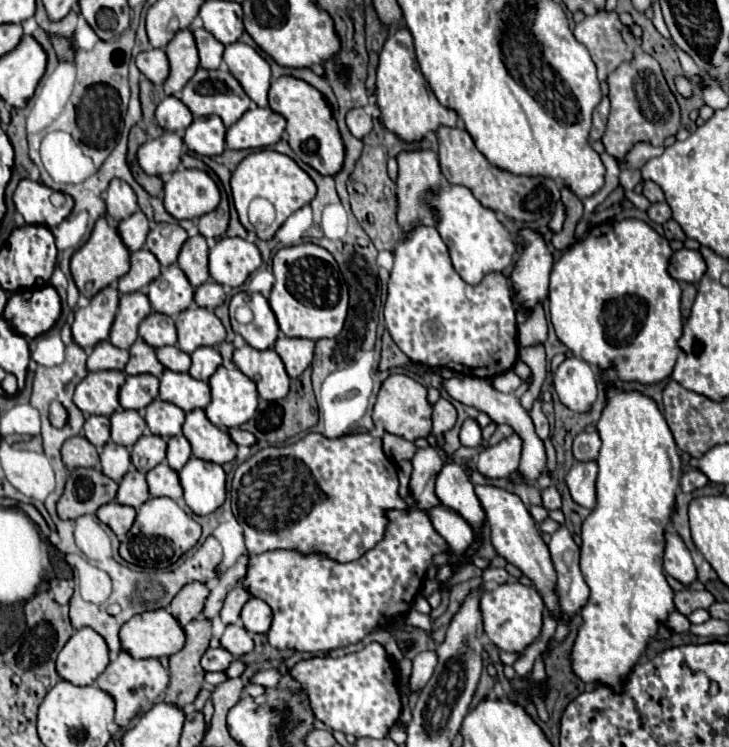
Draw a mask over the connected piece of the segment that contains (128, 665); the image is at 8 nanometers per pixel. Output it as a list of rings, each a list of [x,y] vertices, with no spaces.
[[[122,650],[120,656],[114,662],[110,662],[108,668],[98,676],[96,684],[98,684],[98,688],[102,688],[104,692],[108,692],[114,698],[116,724],[128,726],[130,722],[134,722],[134,718],[142,716],[144,712],[148,712],[154,706],[154,702],[158,702],[158,698],[166,692],[166,688],[170,684],[170,674],[156,658],[138,660],[138,658],[130,656],[126,650]]]

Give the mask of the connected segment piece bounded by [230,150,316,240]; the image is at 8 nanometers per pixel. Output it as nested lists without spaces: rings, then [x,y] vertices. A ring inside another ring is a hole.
[[[260,150],[260,152],[252,152],[248,154],[240,164],[238,168],[232,172],[232,198],[234,198],[234,206],[238,210],[238,216],[240,216],[240,222],[242,226],[248,230],[248,232],[256,232],[258,238],[262,240],[272,240],[276,230],[284,224],[284,220],[300,210],[302,206],[306,206],[314,196],[316,196],[316,184],[312,182],[312,178],[288,156],[284,154],[278,154],[274,150]],[[254,198],[266,198],[274,204],[276,208],[276,220],[272,226],[268,226],[266,230],[256,230],[250,220],[248,220],[248,204],[250,200]]]

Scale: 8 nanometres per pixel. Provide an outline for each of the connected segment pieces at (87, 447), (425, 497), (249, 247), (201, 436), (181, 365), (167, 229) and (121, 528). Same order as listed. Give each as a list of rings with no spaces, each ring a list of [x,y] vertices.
[[[74,436],[64,442],[62,460],[64,460],[66,468],[74,470],[78,466],[84,466],[84,468],[96,466],[100,458],[98,458],[98,450],[84,436]]]
[[[432,446],[418,448],[414,458],[414,472],[410,480],[410,490],[418,502],[416,508],[410,508],[406,514],[390,514],[390,526],[386,530],[386,538],[370,550],[370,554],[364,554],[358,562],[330,562],[328,558],[318,558],[318,554],[302,556],[294,554],[294,550],[274,550],[266,554],[250,554],[250,570],[244,578],[244,586],[250,590],[252,596],[262,598],[274,612],[272,626],[268,630],[268,642],[278,650],[300,650],[300,652],[328,652],[334,648],[344,648],[348,644],[356,644],[362,638],[368,636],[368,632],[378,630],[378,626],[390,624],[392,618],[404,614],[414,598],[420,594],[424,576],[428,566],[432,564],[432,556],[446,552],[444,538],[432,528],[428,516],[424,514],[426,508],[432,508],[440,504],[440,500],[434,494],[434,482],[438,472],[444,466],[444,460],[440,458],[438,450]]]
[[[220,238],[210,250],[210,276],[218,284],[238,288],[260,268],[262,256],[256,244],[242,238]]]
[[[196,408],[188,412],[182,430],[196,458],[202,458],[206,462],[218,462],[218,464],[226,464],[234,460],[236,442],[230,438],[226,428],[214,426],[206,418],[204,410]]]
[[[178,346],[156,348],[156,356],[168,370],[174,370],[174,372],[188,372],[190,370],[190,356],[186,352],[182,352]]]
[[[158,222],[150,230],[146,246],[160,260],[162,266],[170,266],[176,262],[180,248],[186,242],[186,238],[188,238],[188,234],[180,224]]]
[[[110,502],[106,506],[100,506],[96,516],[100,518],[100,522],[108,524],[116,536],[124,536],[134,524],[136,510],[132,506],[122,506],[118,502]]]

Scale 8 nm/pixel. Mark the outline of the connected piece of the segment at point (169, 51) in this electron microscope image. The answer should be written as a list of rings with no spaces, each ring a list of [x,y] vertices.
[[[180,30],[166,46],[166,56],[170,60],[170,76],[164,82],[164,92],[178,96],[186,82],[198,70],[198,48],[192,30]]]

